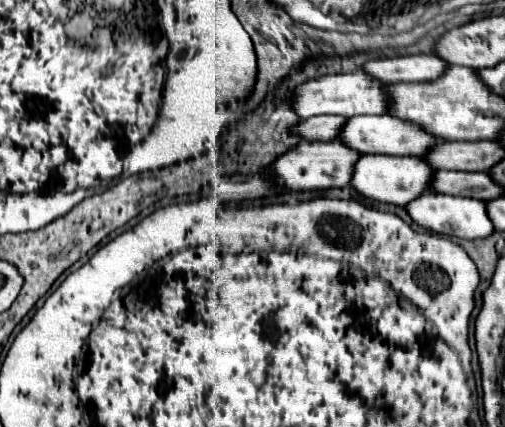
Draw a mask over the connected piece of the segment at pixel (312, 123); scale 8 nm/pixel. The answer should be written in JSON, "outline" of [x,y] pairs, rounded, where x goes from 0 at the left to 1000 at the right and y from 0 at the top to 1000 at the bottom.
{"outline":[[[616,272],[584,300],[600,319],[600,328],[636,328],[636,333],[655,333],[671,328],[671,309],[679,309],[679,290],[687,290],[683,272]]]}

